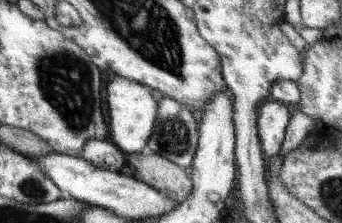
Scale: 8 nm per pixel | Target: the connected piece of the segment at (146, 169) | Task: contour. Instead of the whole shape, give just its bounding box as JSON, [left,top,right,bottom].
[128,152,193,202]

